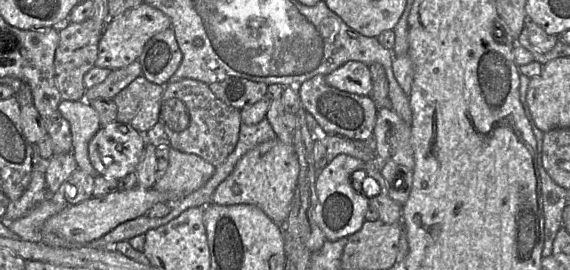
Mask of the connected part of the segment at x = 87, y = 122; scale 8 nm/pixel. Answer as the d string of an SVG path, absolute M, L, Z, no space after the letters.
M85 99L61 100L58 110L70 124L73 154L78 168L95 177L98 174L90 162L88 144L101 127L98 113Z

